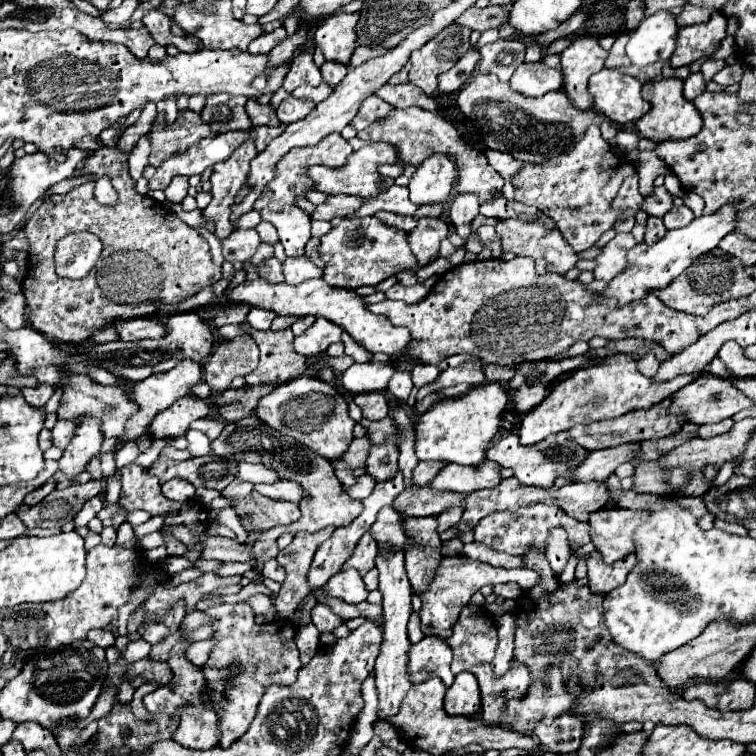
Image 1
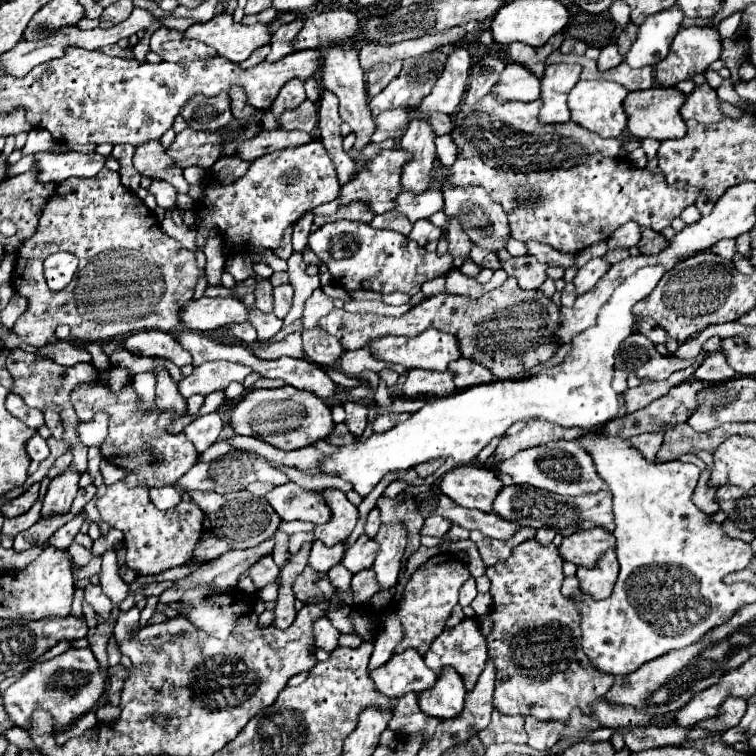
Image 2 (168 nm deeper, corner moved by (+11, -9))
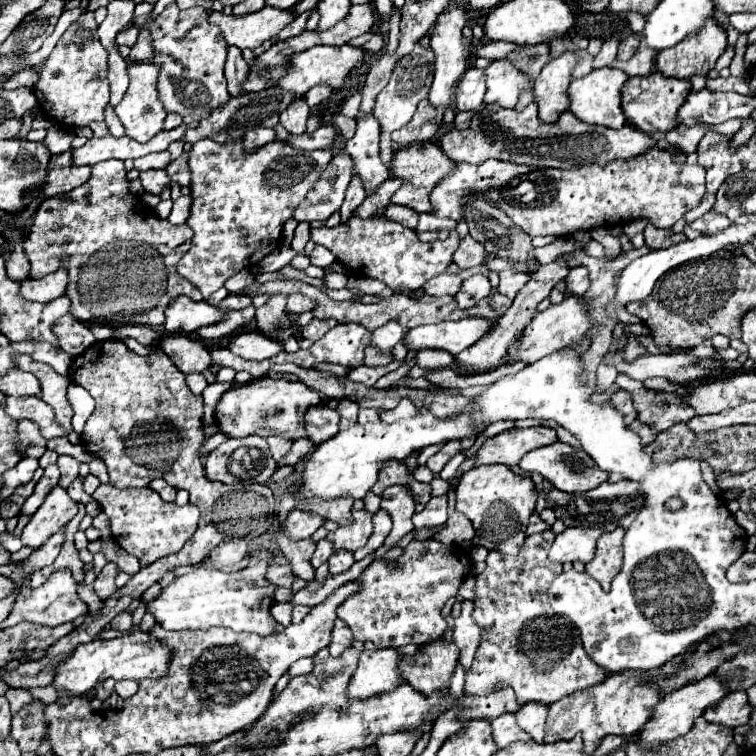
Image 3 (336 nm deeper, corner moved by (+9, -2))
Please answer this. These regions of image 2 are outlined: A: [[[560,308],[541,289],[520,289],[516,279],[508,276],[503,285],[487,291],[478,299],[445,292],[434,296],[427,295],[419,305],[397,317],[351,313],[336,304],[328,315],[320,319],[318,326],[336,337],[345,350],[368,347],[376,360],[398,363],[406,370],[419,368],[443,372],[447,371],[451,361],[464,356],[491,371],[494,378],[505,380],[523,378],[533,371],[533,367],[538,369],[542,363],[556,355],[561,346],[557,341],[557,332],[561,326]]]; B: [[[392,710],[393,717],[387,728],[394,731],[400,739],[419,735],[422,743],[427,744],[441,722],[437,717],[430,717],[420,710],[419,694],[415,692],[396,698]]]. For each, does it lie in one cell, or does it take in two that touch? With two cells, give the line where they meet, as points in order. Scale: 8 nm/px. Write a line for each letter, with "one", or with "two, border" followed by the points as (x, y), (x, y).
A: two, border (365, 346), (372, 337), (385, 334), (412, 337), (432, 327), (451, 334), (462, 355)
B: one

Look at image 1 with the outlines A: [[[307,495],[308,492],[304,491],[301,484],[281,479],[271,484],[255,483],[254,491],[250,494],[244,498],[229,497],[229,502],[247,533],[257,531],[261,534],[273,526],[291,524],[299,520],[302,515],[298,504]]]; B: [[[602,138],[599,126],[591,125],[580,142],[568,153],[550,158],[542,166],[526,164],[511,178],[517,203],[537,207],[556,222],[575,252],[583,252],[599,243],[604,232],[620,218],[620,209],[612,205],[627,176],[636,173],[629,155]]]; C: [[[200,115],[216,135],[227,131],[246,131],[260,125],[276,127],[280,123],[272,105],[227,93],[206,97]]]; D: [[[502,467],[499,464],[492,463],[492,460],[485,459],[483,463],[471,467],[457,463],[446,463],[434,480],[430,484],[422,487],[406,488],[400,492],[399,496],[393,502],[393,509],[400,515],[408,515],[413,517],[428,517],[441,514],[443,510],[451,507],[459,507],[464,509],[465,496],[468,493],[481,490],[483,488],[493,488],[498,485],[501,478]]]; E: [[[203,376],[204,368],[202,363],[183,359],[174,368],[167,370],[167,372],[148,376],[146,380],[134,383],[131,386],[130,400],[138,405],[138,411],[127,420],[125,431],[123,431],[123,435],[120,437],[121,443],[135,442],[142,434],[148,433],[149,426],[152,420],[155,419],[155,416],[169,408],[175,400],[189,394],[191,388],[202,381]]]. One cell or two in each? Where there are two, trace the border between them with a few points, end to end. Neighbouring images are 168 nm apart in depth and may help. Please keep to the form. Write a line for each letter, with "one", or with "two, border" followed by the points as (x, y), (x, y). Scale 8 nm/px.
A: two, border (254, 491), (258, 491), (271, 499), (292, 501), (297, 505)
B: one
C: two, border (248, 99), (245, 102), (245, 110), (252, 126)
D: two, border (429, 485), (436, 490), (459, 491), (464, 496)
E: one

